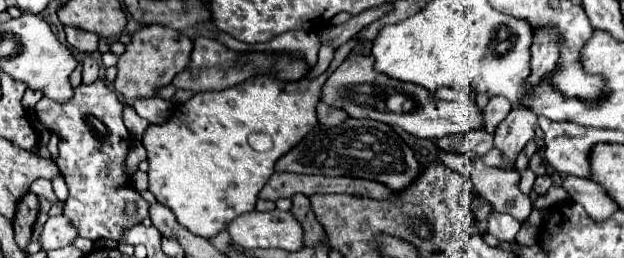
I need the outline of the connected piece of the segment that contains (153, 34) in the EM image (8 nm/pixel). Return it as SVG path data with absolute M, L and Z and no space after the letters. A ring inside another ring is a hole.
M161 25L141 27L139 31L131 33L131 43L127 45L125 53L119 57L117 63L117 79L115 79L115 91L123 95L123 99L133 105L137 97L153 97L157 89L169 85L177 73L181 73L189 65L193 43L187 35L167 29Z

